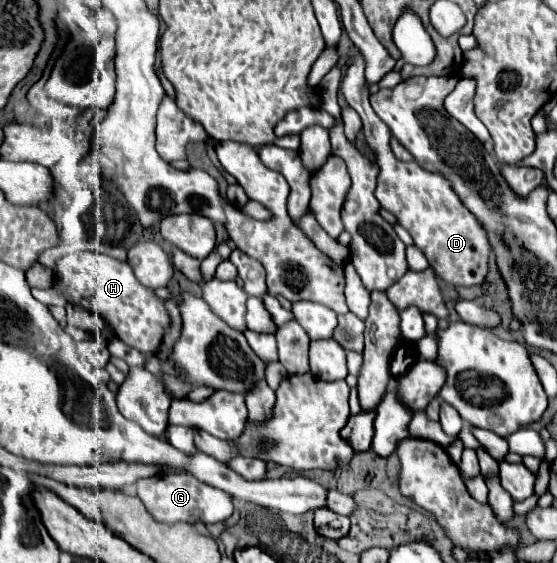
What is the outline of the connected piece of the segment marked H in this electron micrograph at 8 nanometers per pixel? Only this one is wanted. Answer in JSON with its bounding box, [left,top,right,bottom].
[54,252,170,354]

